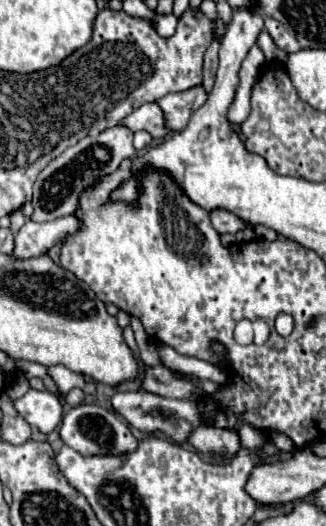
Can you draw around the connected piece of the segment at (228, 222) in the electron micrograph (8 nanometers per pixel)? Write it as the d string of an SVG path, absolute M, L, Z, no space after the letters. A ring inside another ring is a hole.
M215 210L211 212L211 224L219 234L237 234L239 230L245 230L247 224L239 220L235 214L227 210Z

